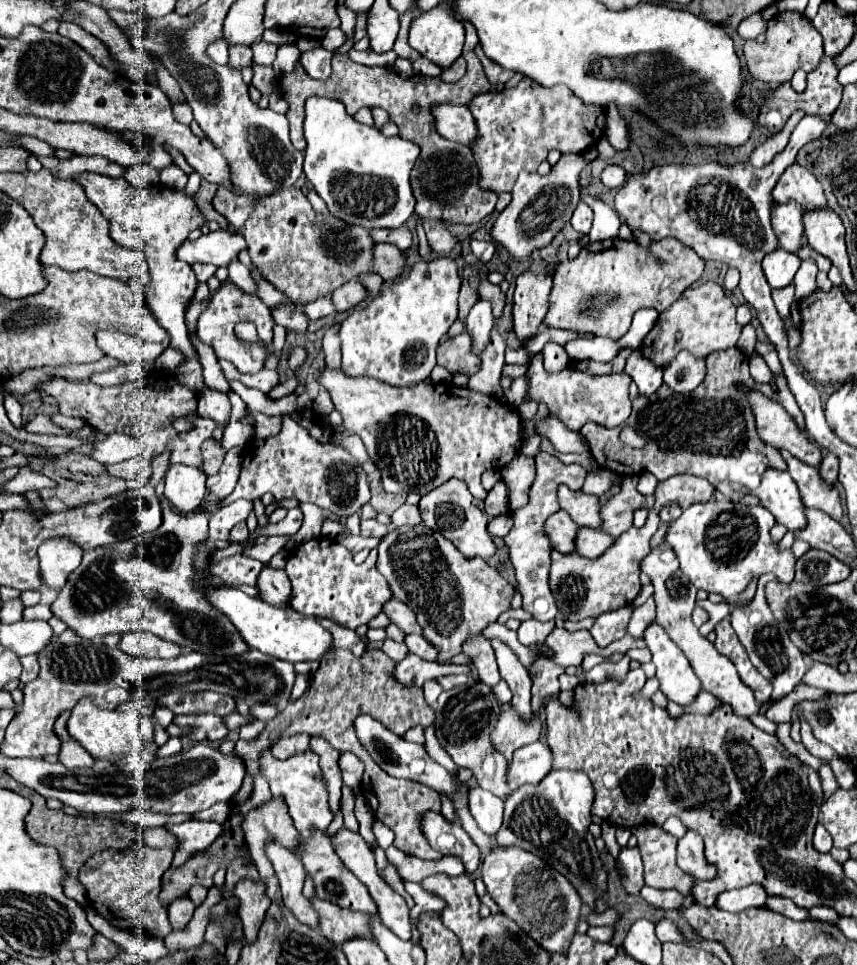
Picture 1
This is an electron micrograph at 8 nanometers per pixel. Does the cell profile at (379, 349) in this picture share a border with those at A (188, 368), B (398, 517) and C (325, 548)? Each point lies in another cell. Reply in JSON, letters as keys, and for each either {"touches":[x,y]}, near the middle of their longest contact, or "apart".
{"A":"apart","B":"apart","C":"apart"}

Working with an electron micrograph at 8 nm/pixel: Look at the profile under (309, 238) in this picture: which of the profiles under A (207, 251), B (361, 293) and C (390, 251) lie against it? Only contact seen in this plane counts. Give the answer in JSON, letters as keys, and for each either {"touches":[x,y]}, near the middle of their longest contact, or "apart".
{"A":{"touches":[244,240]},"B":{"touches":[342,285]},"C":{"touches":[374,258]}}

